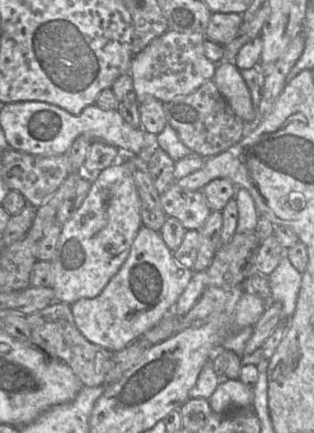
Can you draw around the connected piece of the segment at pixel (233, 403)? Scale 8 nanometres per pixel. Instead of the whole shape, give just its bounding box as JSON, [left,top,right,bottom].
[209,379,253,414]

